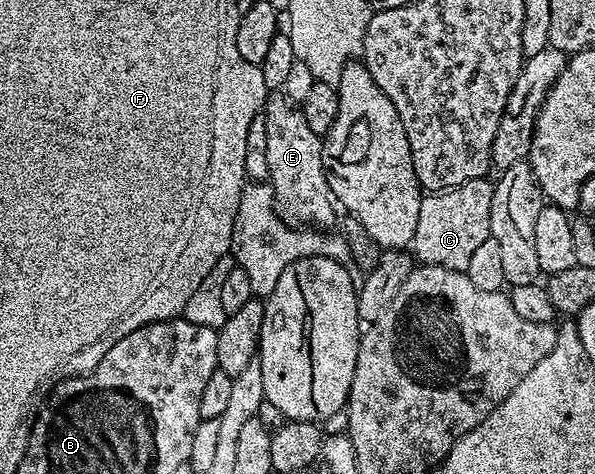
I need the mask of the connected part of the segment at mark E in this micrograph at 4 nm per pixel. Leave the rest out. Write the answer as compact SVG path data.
M281 92L274 98L264 99L263 121L266 124L266 160L267 160L267 185L273 192L273 204L277 216L286 225L296 228L325 228L333 218L334 199L329 192L329 180L323 160L321 159L322 139L307 126L300 109L288 100Z

